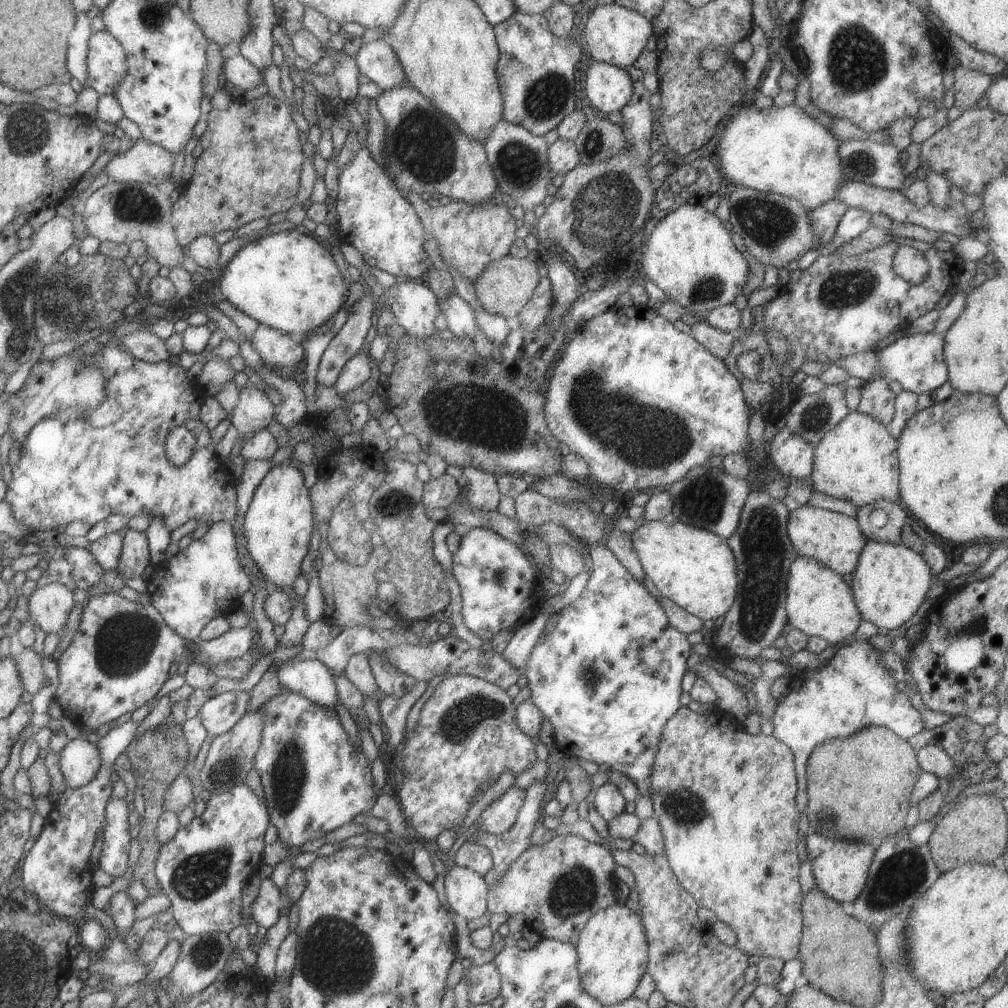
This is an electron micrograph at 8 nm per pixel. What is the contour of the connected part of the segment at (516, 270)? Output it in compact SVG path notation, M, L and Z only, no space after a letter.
M509 254L487 264L483 272L475 278L474 284L475 295L483 306L483 310L487 310L489 314L501 316L506 320L519 314L531 298L533 290L540 280L538 267L539 262L534 263L527 258L512 258Z

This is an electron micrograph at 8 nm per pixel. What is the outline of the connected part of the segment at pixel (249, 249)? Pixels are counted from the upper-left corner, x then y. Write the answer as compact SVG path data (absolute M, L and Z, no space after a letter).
M296 229L269 234L247 243L229 260L215 284L218 298L229 301L259 325L275 328L295 338L309 335L329 324L333 314L338 312L343 297L347 298L347 290L349 288L346 287L331 252L315 237L300 234Z

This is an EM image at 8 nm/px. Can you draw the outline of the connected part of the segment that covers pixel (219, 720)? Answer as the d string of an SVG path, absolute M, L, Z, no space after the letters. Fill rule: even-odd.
M223 692L208 700L199 708L198 717L207 734L213 739L233 728L246 714L249 692Z

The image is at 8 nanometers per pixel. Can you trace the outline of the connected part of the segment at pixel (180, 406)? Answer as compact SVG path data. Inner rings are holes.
M110 342L103 344L97 352L86 355L81 362L89 368L93 364L93 368L99 368L103 372L103 402L95 408L67 408L55 412L53 416L39 420L27 432L19 448L21 458L12 468L4 495L17 524L27 528L29 533L55 531L71 522L79 521L93 526L109 514L133 517L139 512L145 512L150 518L163 518L163 524L169 531L177 529L189 520L196 521L199 526L225 521L231 525L234 534L239 566L249 580L251 576L257 576L265 581L263 572L257 570L251 554L247 552L243 526L233 526L237 514L236 480L216 458L210 431L199 420L199 410L207 396L205 390L196 382L189 381L185 377L185 370L171 364L170 359L147 363L125 353L117 344ZM180 429L193 435L194 448L183 466L175 466L165 456L165 438L167 434L174 435Z

